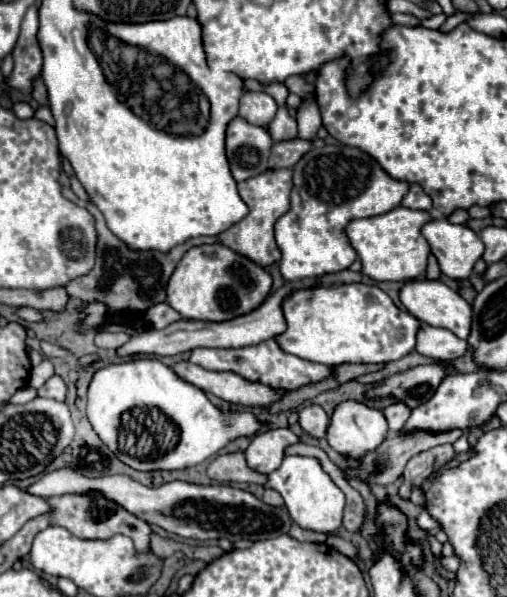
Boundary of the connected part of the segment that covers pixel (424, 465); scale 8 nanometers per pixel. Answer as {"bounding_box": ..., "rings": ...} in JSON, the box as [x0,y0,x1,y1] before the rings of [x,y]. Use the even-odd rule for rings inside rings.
{"bounding_box":[398,444,454,500],"rings":[[[452,444],[428,448],[424,452],[416,454],[414,458],[410,458],[410,462],[406,464],[406,470],[404,470],[404,482],[398,488],[398,496],[402,500],[408,500],[412,486],[420,488],[426,482],[426,478],[434,476],[438,472],[438,468],[444,466],[446,462],[450,462],[452,458],[454,458]]]}

